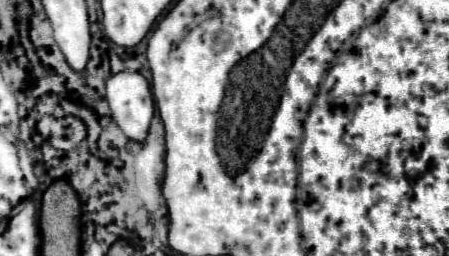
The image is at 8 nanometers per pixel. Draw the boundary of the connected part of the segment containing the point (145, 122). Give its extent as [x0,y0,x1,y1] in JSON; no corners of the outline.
[106,75,154,143]

